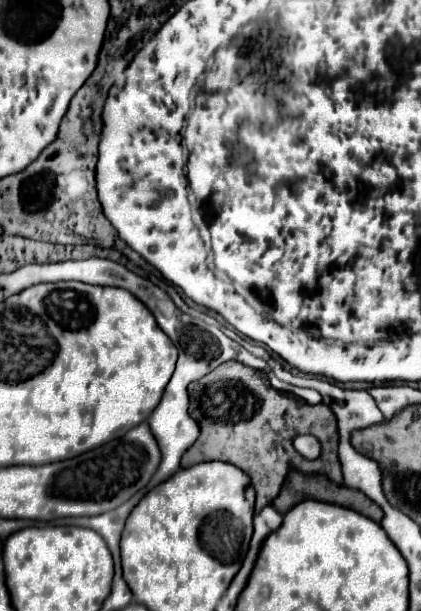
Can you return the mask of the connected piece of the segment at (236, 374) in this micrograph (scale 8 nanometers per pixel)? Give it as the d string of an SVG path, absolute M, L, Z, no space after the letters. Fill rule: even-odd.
M224 362L190 388L190 416L200 426L200 436L194 446L182 456L182 468L204 460L232 462L242 468L256 488L256 512L270 506L278 496L284 478L290 470L302 474L324 474L334 484L342 484L342 464L338 460L338 422L330 406L310 406L292 394L274 390L268 378L240 362ZM300 434L312 434L322 444L322 454L316 460L306 460L296 452L292 440Z

